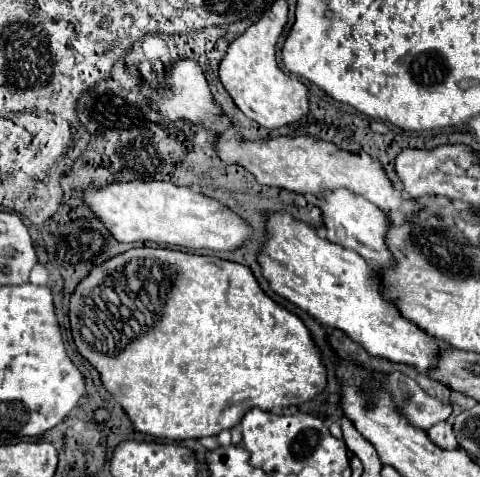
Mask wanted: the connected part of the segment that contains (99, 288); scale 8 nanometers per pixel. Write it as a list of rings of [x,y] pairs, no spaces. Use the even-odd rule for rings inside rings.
[[[134,248],[124,254],[118,254],[106,260],[102,266],[96,266],[76,286],[70,298],[70,328],[72,328],[74,342],[78,346],[78,352],[90,364],[96,366],[96,370],[102,376],[102,384],[112,392],[116,402],[124,406],[134,428],[162,440],[188,440],[188,438],[216,436],[222,430],[230,430],[238,426],[250,408],[258,406],[268,412],[282,412],[284,408],[310,402],[326,388],[326,366],[322,362],[322,350],[314,342],[304,322],[296,314],[288,312],[284,306],[274,302],[260,288],[256,276],[252,274],[248,266],[214,258],[214,256],[198,256],[198,254],[188,254],[180,250],[168,250],[168,248]]]

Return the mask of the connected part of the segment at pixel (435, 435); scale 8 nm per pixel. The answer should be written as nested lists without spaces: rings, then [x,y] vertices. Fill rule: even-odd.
[[[438,422],[438,424],[434,424],[434,426],[428,430],[428,436],[430,436],[430,440],[432,440],[438,448],[444,448],[444,450],[454,450],[454,448],[458,448],[456,436],[454,436],[454,432],[452,432],[452,424],[448,424],[448,422]]]

